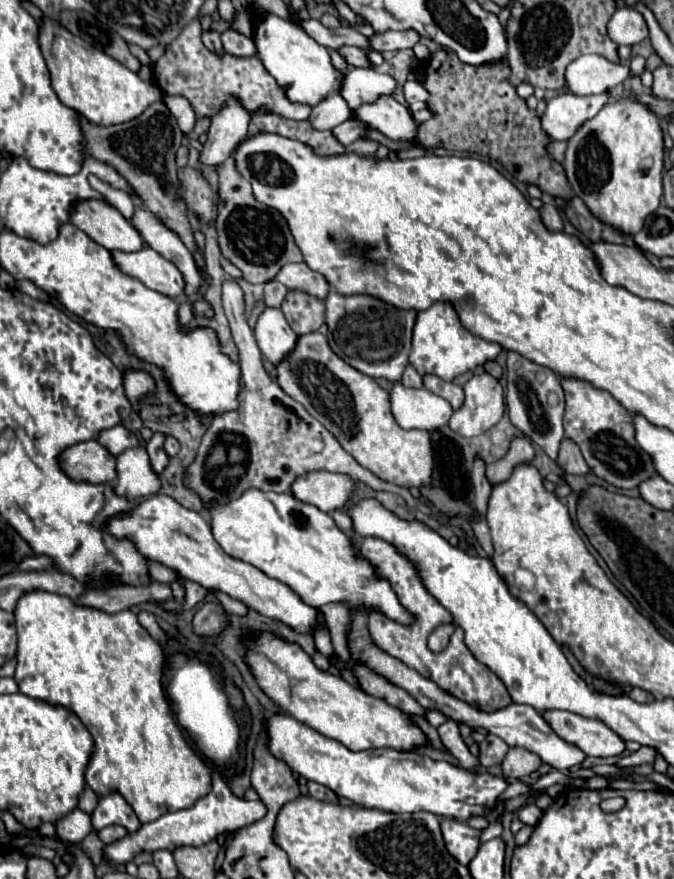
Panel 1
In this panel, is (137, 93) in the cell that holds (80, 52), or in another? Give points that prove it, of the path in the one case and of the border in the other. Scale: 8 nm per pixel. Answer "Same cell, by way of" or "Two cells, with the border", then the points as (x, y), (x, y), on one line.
Same cell, by way of (110, 67)

